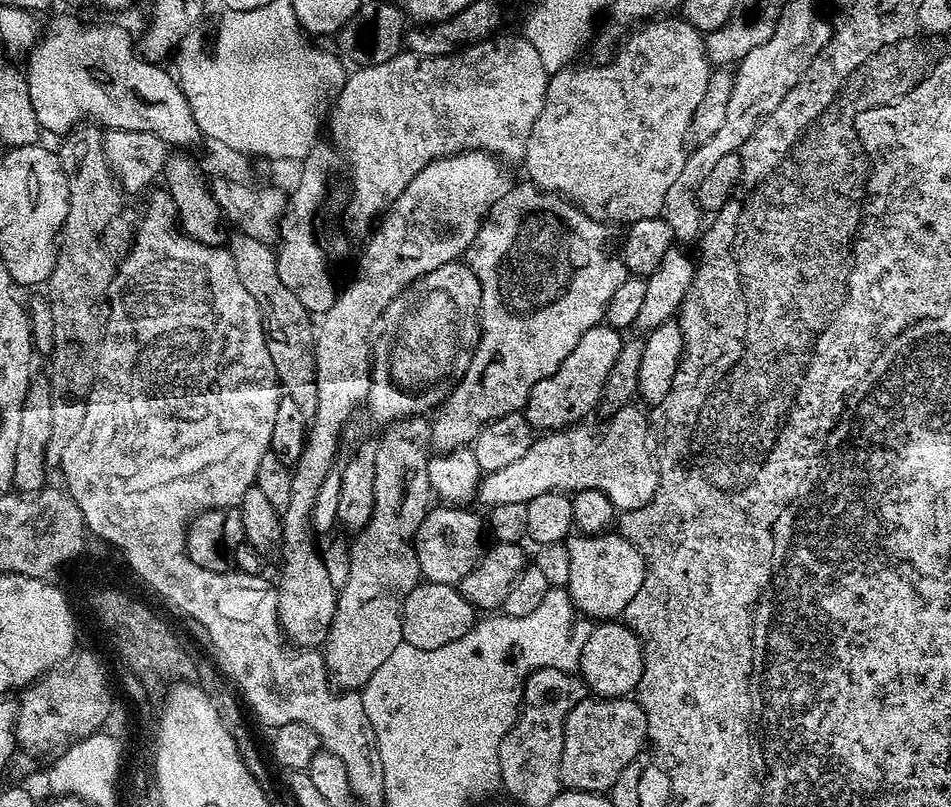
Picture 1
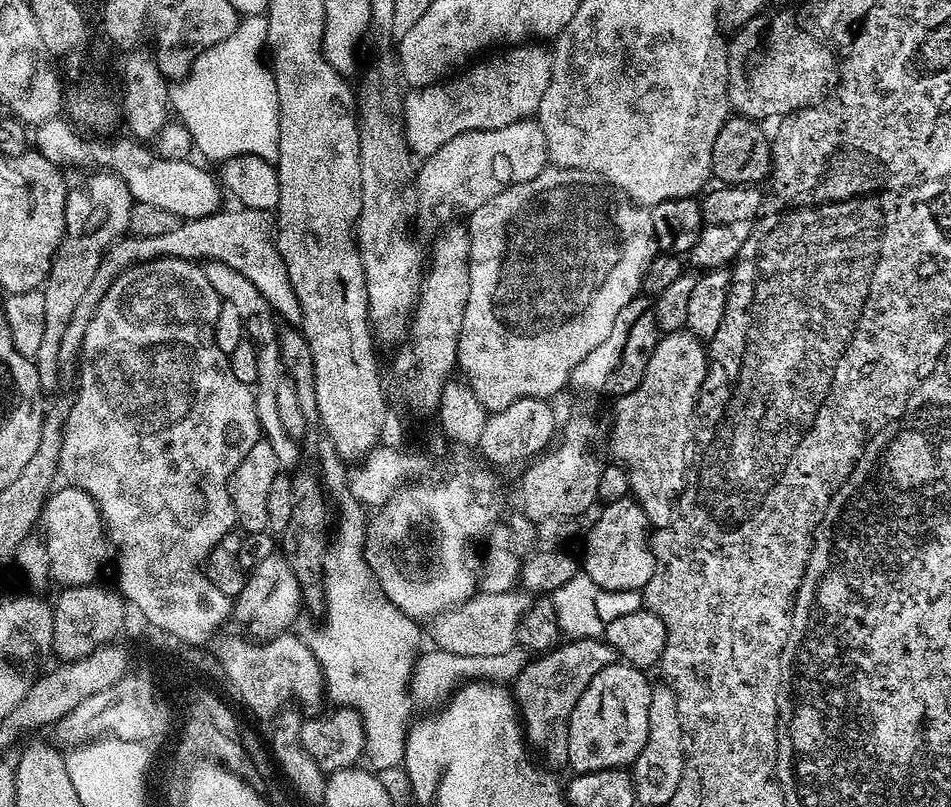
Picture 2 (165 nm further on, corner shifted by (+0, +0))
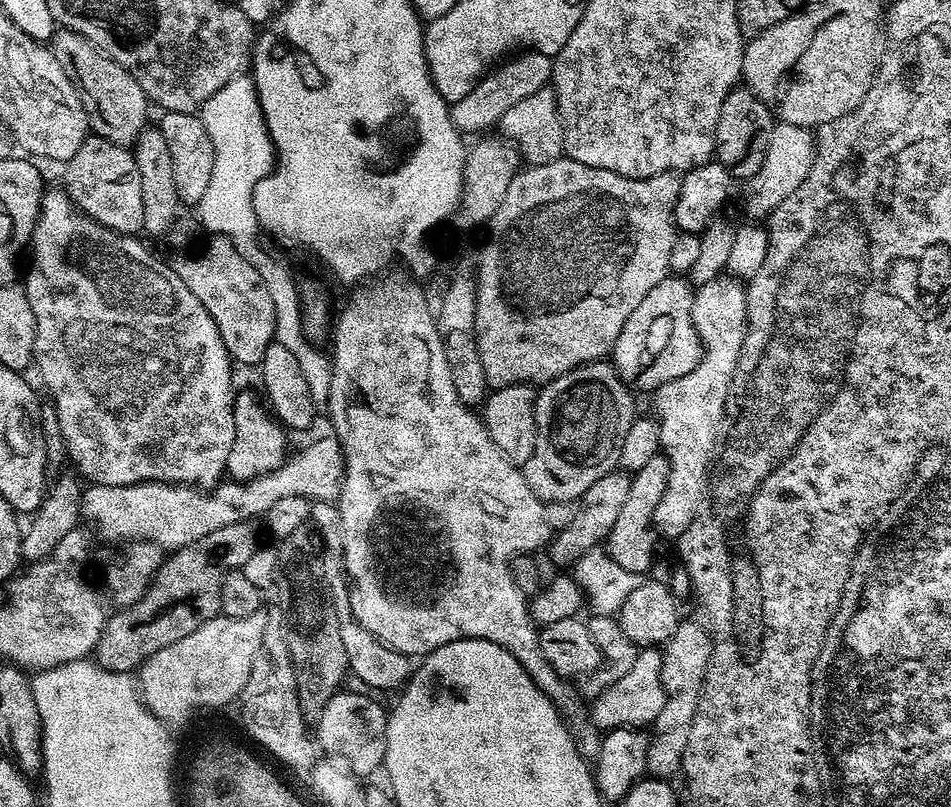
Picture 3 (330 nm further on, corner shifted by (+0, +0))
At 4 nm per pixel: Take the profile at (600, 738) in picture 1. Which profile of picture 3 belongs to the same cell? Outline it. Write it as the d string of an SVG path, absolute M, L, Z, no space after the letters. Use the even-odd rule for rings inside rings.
M659 647L642 648L638 658L634 658L634 667L622 674L618 682L595 697L591 701L590 715L592 723L601 730L613 728L647 729L658 718L658 713L664 705L664 687L662 686L662 666L664 654Z

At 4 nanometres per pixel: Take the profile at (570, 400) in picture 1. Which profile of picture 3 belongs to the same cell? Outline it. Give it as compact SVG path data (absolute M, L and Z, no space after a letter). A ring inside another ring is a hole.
M670 274L626 318L626 326L622 326L622 334L618 334L612 347L610 363L629 389L652 394L666 382L674 382L674 378L682 378L682 374L690 374L698 366L705 347L694 326L693 297L693 285L683 275Z

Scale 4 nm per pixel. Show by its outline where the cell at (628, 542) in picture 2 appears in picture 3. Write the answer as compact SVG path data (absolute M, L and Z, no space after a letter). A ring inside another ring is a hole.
M661 454L650 458L650 463L642 466L642 470L632 476L630 495L626 498L621 513L614 521L614 530L610 530L606 541L608 556L614 558L614 562L618 562L622 570L644 574L652 564L652 551L656 548L656 540L658 541L658 533L653 527L654 512L658 510L658 502L662 502L662 494L666 494L669 474L668 457Z

